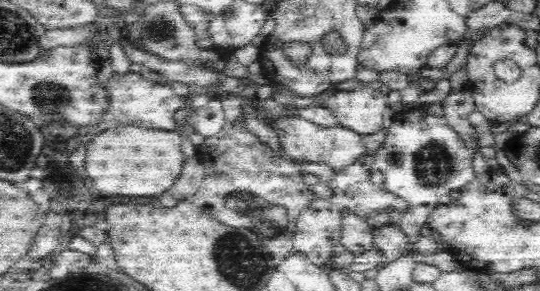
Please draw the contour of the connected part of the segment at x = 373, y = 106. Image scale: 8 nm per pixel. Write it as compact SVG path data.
M362 85L354 91L340 91L322 105L334 113L340 127L366 137L382 129L388 97L376 85Z

